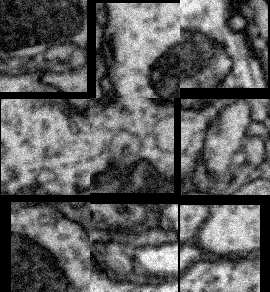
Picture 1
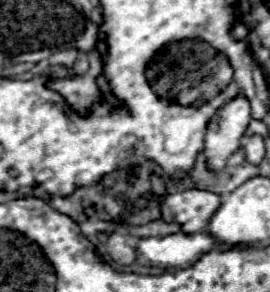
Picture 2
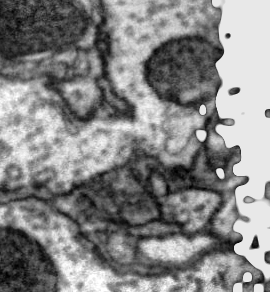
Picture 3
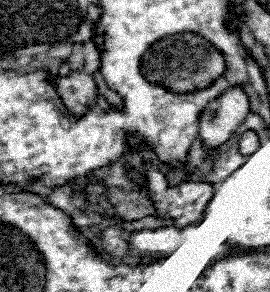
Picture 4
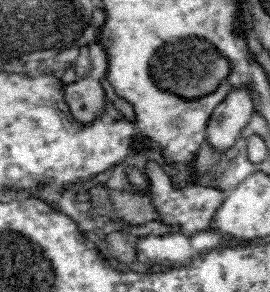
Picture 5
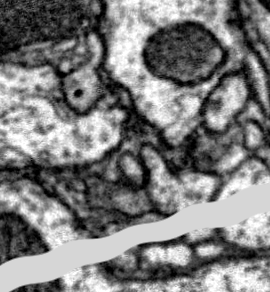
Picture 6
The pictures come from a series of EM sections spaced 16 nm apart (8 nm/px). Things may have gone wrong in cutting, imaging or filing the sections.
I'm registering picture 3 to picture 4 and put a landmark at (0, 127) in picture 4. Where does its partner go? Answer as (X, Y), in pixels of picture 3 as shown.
(3, 130)

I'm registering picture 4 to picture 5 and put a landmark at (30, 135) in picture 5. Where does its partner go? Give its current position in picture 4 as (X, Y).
(26, 131)

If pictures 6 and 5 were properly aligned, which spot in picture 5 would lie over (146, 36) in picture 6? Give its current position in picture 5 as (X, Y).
(150, 48)

